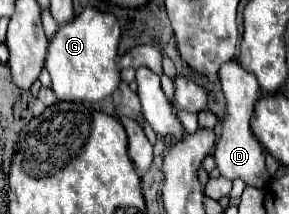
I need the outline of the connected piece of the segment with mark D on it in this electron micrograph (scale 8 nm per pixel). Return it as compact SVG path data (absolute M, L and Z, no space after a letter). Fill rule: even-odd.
M231 59L229 63L221 65L219 79L221 79L225 99L227 99L227 115L223 119L223 133L219 135L217 145L215 145L215 167L225 179L241 177L245 183L257 185L263 189L269 181L269 173L265 169L265 151L249 127L253 105L261 95L257 77L251 71L245 71L235 59Z

